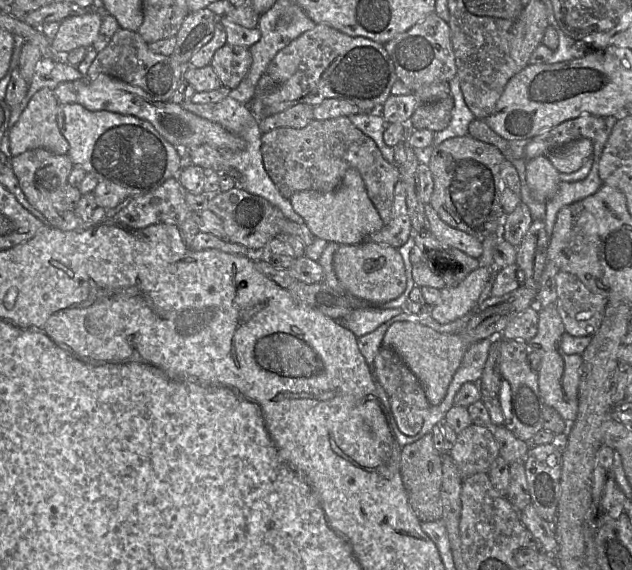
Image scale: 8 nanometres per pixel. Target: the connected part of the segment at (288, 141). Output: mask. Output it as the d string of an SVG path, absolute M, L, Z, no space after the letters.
M342 116L326 120L313 119L302 129L277 128L262 133L261 142L264 168L284 198L290 200L291 196L299 191L332 192L339 188L346 171L355 168L359 171L368 197L377 209L384 225L389 224L392 218L394 189L400 180L399 170L396 164L390 164L383 157L374 140L360 131L348 117Z

